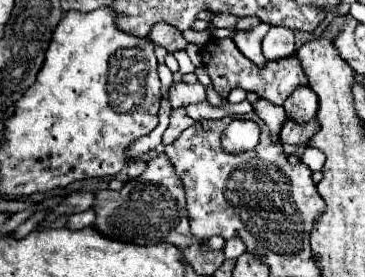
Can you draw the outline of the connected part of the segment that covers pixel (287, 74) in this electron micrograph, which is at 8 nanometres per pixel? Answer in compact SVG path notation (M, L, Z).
M211 38L203 48L201 48L201 56L203 56L203 66L207 68L207 74L211 76L211 82L217 90L217 94L221 98L227 98L227 94L233 88L243 88L243 90L251 90L255 92L259 98L267 98L273 104L283 104L287 100L287 96L307 84L307 76L305 70L301 68L301 62L295 56L289 56L285 60L275 60L275 62L267 62L263 66L253 64L251 60L245 60L245 56L241 56L239 48L235 46L235 42L231 38L225 40L217 40Z

